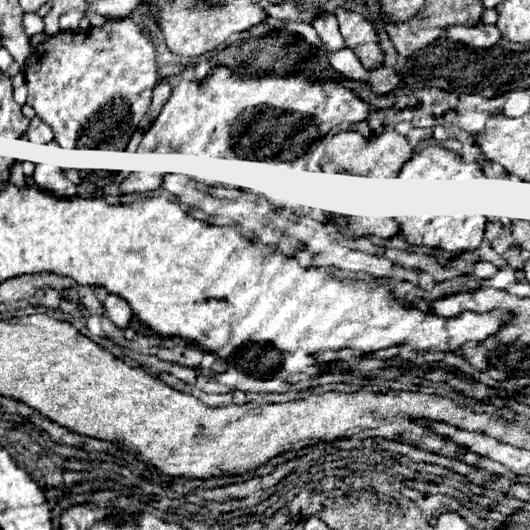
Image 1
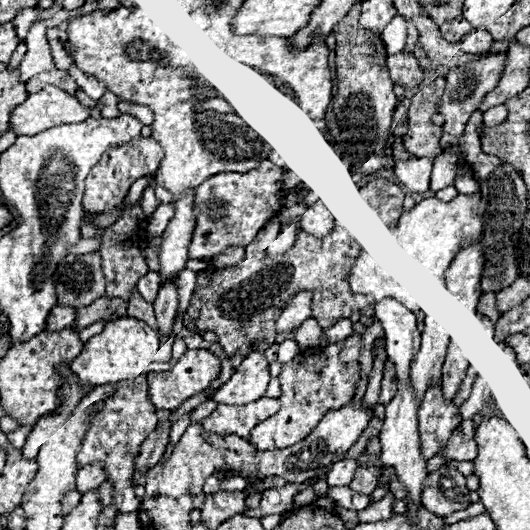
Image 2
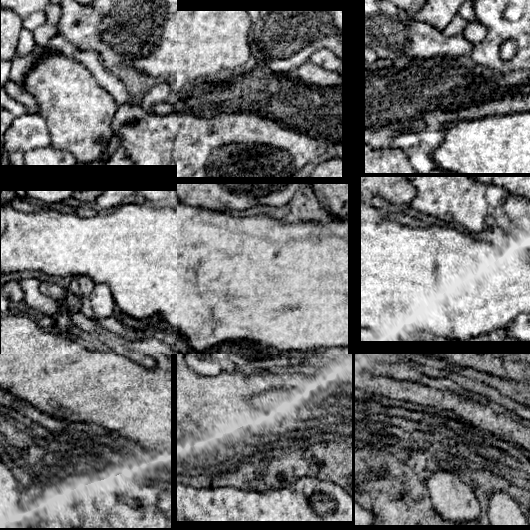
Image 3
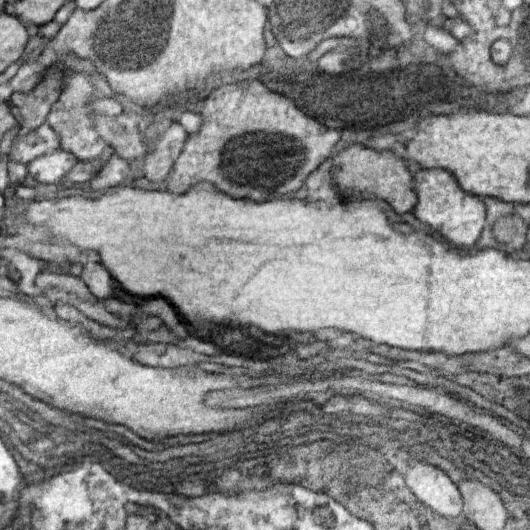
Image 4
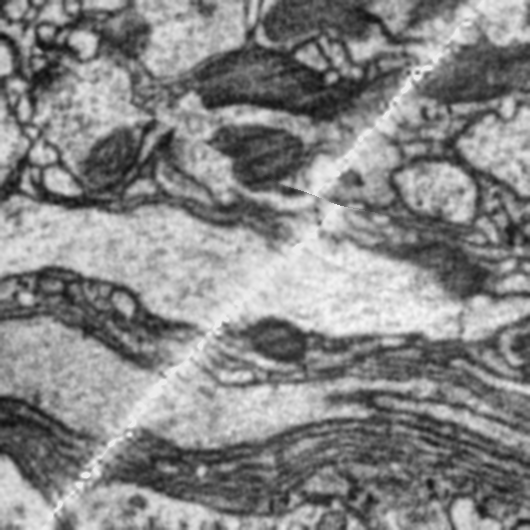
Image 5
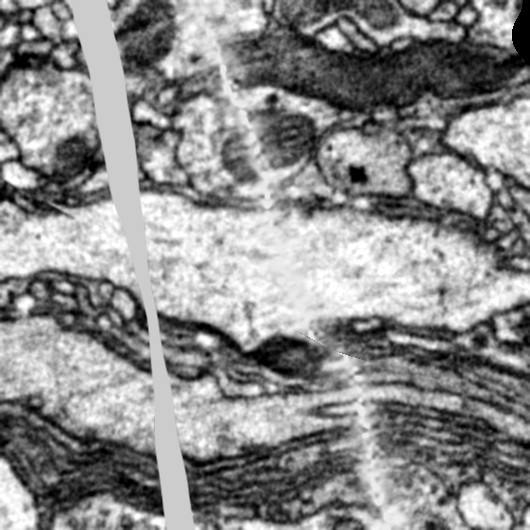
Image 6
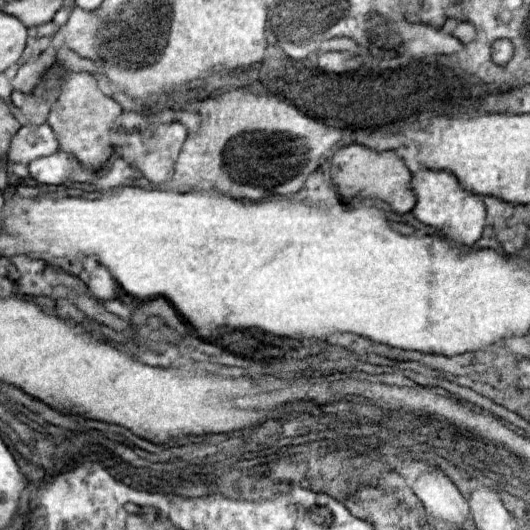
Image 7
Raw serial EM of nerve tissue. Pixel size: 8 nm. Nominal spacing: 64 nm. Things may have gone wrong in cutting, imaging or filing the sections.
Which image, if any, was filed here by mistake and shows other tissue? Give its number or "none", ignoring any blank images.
2

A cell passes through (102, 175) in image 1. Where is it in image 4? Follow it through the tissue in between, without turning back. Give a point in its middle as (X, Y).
(71, 117)

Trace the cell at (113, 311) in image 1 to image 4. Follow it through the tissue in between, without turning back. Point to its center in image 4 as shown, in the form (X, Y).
(98, 278)

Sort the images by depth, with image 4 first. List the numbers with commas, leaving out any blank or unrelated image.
4, 7, 3, 6, 5, 1

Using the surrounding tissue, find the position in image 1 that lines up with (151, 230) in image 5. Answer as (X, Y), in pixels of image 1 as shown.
(143, 226)

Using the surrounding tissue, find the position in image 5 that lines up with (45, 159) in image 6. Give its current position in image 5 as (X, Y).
(84, 165)

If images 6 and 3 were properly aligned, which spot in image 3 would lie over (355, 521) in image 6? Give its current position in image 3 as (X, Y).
(326, 496)

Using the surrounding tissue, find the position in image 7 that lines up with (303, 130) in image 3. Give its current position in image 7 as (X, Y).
(321, 116)

